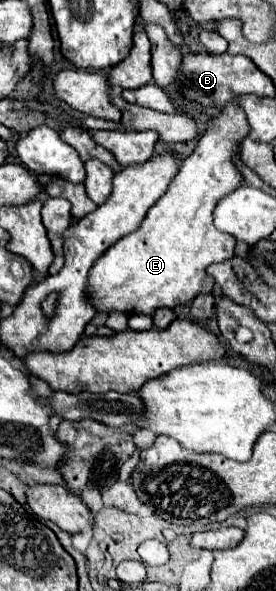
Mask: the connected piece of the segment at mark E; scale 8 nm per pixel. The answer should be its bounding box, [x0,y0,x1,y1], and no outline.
[87,103,247,317]

